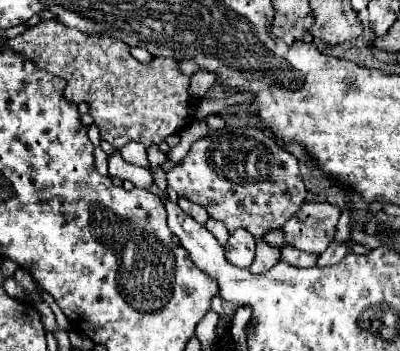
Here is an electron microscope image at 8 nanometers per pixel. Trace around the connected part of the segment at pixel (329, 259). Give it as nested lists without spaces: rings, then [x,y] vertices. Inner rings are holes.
[[[331,243],[317,259],[319,267],[327,267],[327,265],[335,265],[339,263],[345,255],[349,253],[349,245],[339,245],[339,243]]]

